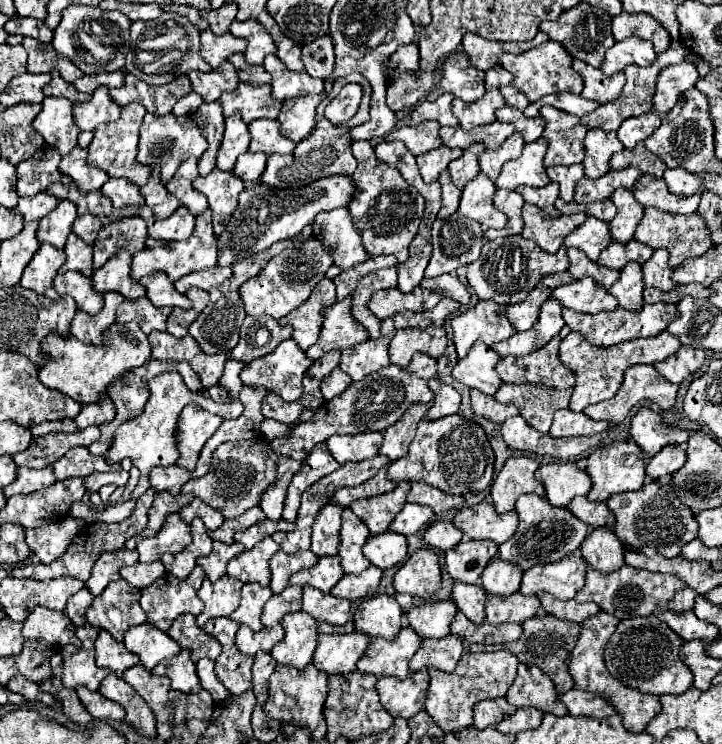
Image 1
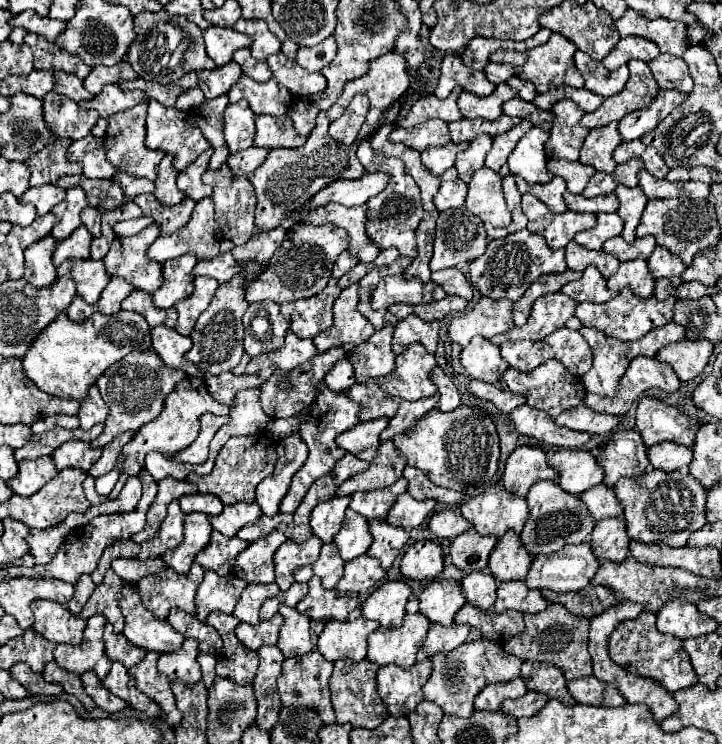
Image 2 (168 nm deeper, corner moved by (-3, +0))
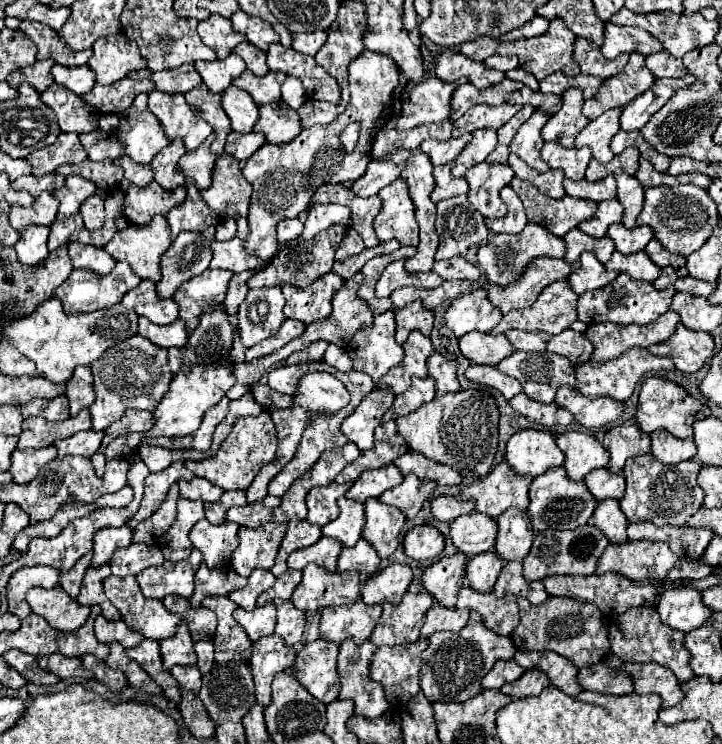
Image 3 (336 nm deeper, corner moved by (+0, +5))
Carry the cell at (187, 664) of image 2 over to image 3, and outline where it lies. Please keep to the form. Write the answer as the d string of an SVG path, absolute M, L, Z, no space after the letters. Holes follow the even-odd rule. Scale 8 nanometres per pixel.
M186 621L178 623L176 633L172 637L160 641L160 653L164 659L166 671L170 671L172 665L196 665L194 641L190 637Z

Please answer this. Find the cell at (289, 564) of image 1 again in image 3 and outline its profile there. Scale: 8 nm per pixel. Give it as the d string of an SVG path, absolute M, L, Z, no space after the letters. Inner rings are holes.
M290 519L288 521L288 533L278 549L278 555L276 555L276 565L270 569L276 577L282 575L282 571L286 571L286 559L292 551L300 549L300 547L308 547L308 545L314 545L318 539L322 537L322 531L320 527L314 527L312 523L308 523L306 519Z

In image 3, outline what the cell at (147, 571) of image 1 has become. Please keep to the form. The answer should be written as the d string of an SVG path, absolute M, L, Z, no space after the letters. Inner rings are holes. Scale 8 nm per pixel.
M132 543L114 553L110 561L110 569L112 569L112 575L126 577L126 575L138 575L144 569L152 565L162 565L162 563L164 563L162 551L156 545Z

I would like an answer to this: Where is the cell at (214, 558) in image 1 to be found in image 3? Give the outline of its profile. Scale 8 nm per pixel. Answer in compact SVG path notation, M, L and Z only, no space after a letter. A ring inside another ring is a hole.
M200 519L190 531L190 541L202 551L208 567L222 567L222 563L230 563L232 553L238 547L238 527L230 521L212 525L208 519Z

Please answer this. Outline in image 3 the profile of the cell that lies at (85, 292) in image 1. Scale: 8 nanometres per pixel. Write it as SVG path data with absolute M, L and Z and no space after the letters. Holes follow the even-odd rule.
M70 243L68 253L74 263L74 269L94 269L98 271L98 275L108 275L116 265L116 261L104 249L94 245Z

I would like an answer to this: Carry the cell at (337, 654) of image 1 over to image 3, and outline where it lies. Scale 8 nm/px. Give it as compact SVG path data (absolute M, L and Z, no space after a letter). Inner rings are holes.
M362 599L348 605L328 605L322 609L320 637L334 643L352 637L356 643L364 643L376 627L380 613L382 605L366 605Z

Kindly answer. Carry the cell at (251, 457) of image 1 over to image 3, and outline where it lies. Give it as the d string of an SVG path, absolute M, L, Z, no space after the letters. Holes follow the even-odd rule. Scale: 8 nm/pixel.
M262 411L260 415L240 417L234 423L232 433L224 439L224 443L216 451L216 455L212 455L210 459L204 459L204 461L186 461L186 467L196 477L204 477L204 479L212 481L214 485L222 487L224 491L230 491L230 489L248 489L248 485L252 483L252 479L260 471L260 467L274 459L276 449L278 449L276 427L274 427L274 423L270 419L270 413Z

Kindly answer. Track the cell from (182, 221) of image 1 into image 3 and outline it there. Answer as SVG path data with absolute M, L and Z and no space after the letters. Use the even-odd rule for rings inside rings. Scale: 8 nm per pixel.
M156 181L146 187L130 185L124 197L124 217L134 225L148 225L154 215L166 215L174 205L186 199L186 187L164 191Z

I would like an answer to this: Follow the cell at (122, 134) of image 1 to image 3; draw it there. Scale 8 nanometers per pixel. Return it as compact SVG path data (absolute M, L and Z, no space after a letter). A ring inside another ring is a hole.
M136 95L134 103L120 113L118 139L126 147L126 155L136 163L148 165L168 143L156 115L148 109L148 95Z

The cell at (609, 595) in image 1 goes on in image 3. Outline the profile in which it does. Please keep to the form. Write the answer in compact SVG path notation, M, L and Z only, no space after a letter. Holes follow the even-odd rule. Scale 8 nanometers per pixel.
M626 541L620 545L608 545L598 559L596 573L622 573L628 579L642 583L642 581L662 581L670 567L678 557L672 553L672 549L666 543L658 541Z

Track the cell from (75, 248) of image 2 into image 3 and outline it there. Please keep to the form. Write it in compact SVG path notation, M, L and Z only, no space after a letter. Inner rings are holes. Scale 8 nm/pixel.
M74 215L74 217L56 217L54 223L50 225L50 235L48 235L48 249L54 251L56 247L64 245L68 241L68 237L78 231L78 229L84 229L84 223L82 223L82 217L80 215Z

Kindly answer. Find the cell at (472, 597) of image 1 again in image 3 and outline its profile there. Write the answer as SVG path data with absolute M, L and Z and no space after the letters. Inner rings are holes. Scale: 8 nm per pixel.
M494 551L474 555L466 565L468 585L482 593L490 593L494 589L494 583L498 579L502 567L504 567L504 561Z

